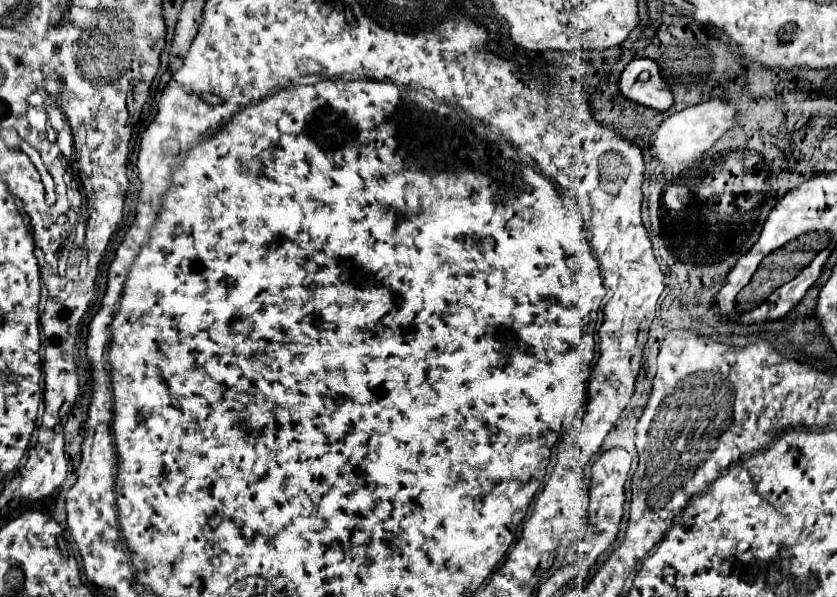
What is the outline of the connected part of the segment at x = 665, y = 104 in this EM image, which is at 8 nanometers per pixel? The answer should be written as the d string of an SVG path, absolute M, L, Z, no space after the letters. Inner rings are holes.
M632 60L620 76L620 92L626 100L636 104L668 110L672 106L672 94L660 78L660 70L654 60Z

